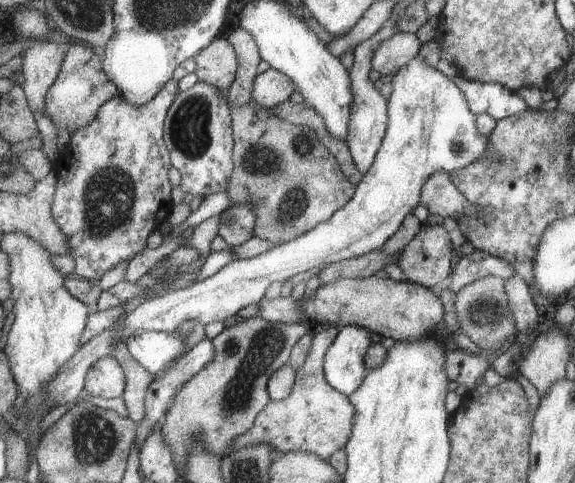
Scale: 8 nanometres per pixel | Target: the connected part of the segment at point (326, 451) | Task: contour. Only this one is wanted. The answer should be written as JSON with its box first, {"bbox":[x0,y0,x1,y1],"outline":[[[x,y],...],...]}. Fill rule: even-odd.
{"bbox":[232,325,356,461],"outline":[[[334,325],[317,328],[304,367],[297,369],[292,394],[284,400],[270,401],[265,410],[258,415],[252,430],[238,436],[232,452],[238,452],[246,446],[270,444],[272,450],[285,453],[304,451],[321,456],[328,461],[336,451],[347,446],[353,432],[356,408],[350,397],[338,392],[338,389],[326,380],[325,375],[326,353],[334,344],[341,329]]]}

